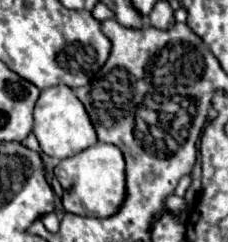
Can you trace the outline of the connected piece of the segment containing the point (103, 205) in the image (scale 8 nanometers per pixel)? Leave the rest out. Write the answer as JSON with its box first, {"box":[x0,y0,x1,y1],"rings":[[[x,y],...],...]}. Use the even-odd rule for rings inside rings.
{"box":[55,143,127,217],"rings":[[[97,143],[87,151],[63,159],[55,167],[55,177],[63,187],[63,207],[69,213],[77,213],[81,217],[113,217],[127,199],[125,187],[125,159],[119,147],[109,143]]]}

